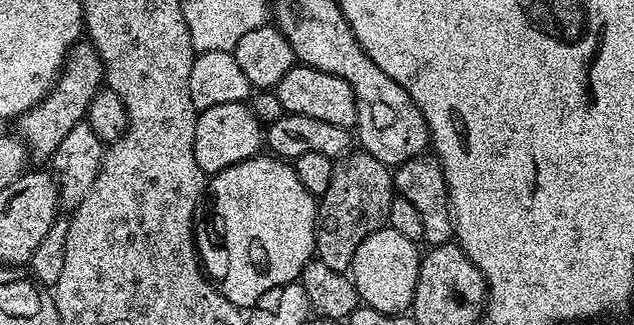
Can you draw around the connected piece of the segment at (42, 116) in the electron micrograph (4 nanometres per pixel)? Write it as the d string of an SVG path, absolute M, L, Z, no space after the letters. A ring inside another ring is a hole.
M82 39L69 48L65 64L57 74L57 81L52 89L38 105L32 105L19 118L21 124L19 136L34 158L38 157L39 160L48 162L53 156L55 147L63 143L67 131L71 131L71 127L80 125L86 120L91 99L95 99L95 95L101 92L104 79L105 65L88 40Z

